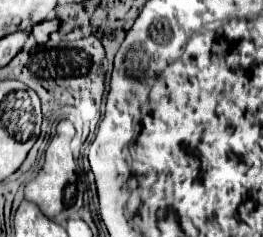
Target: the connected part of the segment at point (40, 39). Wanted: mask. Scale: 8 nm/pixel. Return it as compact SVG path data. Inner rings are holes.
M58 19L38 23L38 25L34 25L34 27L32 27L32 37L36 39L36 43L40 43L40 45L42 45L42 43L46 43L46 41L48 41L50 33L58 31L58 27L60 27L60 21L58 21Z

